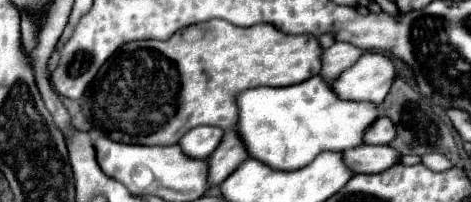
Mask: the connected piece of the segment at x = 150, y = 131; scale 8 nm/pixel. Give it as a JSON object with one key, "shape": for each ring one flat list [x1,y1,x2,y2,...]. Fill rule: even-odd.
{"shape":[[222,19,190,25,176,31,166,41,132,41,122,45,98,71,94,85,82,97,82,115,90,127,100,129,108,139,136,145,176,145,178,139,198,127,214,125,220,129,234,129,238,123,238,93,268,85,286,87,296,85,320,71,322,47,314,35,282,35,270,23,254,27,238,27]]}

